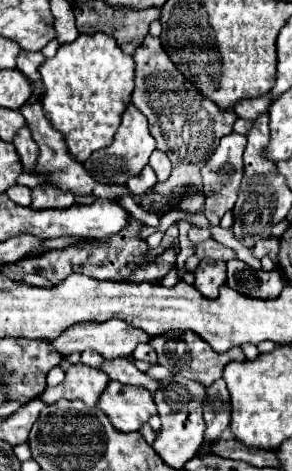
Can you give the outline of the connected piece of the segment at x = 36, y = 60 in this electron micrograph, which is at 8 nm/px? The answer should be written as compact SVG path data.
M21 51L19 57L17 57L17 69L37 83L37 81L39 81L37 69L39 69L39 65L41 65L43 61L45 61L45 57L43 57L41 51L31 51L31 53L29 53L29 51Z

